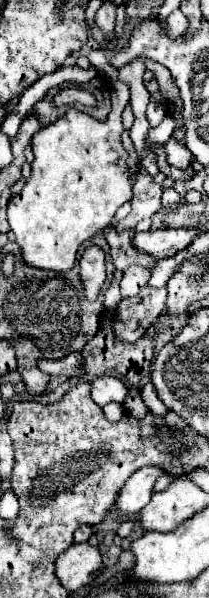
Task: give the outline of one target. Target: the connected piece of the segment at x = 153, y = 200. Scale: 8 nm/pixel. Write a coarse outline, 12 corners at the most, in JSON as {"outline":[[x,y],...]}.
{"outline":[[128,130],[122,144],[128,152],[132,212],[118,228],[134,228],[162,210],[162,186],[138,166],[138,152]]}

